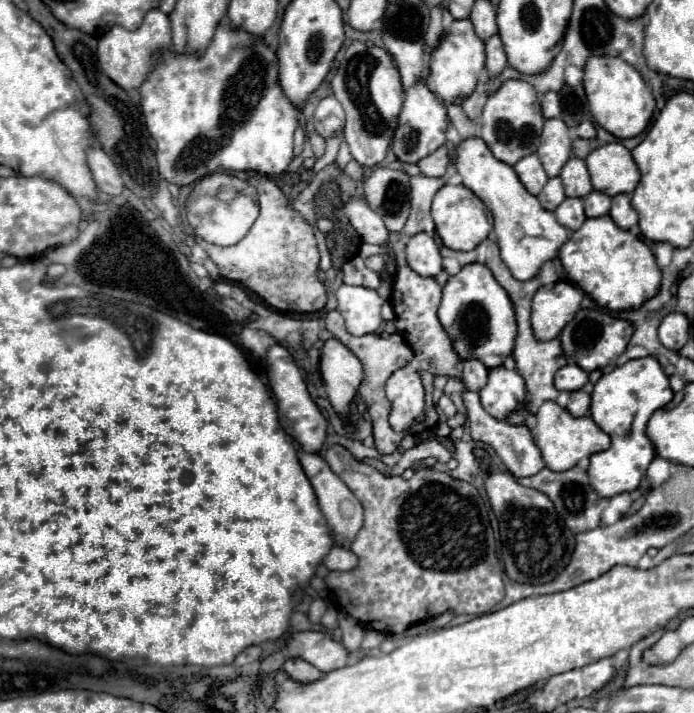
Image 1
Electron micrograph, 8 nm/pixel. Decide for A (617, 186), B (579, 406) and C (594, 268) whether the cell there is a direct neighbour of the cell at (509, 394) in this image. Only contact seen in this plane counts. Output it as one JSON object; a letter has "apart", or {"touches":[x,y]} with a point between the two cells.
{"A":"apart","B":"apart","C":"apart"}

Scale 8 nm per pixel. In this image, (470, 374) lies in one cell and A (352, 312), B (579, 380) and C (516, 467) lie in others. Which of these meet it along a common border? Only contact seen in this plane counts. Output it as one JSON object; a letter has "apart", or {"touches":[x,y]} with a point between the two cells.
{"A":"apart","B":"apart","C":{"touches":[471,390]}}

